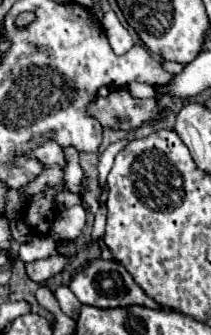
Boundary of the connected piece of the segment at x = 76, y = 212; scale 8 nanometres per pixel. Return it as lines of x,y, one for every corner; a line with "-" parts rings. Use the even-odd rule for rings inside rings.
72,207
62,211
62,215
56,217
54,227
50,231
52,239
76,239
86,223
86,211
82,207

